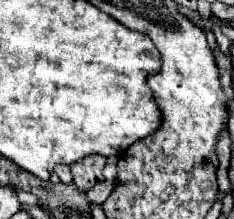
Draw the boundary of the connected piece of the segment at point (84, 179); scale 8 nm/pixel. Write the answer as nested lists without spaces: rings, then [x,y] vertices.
[[[90,155],[88,159],[80,159],[80,163],[72,163],[72,175],[74,175],[74,183],[78,185],[78,189],[88,191],[94,183],[102,181],[102,167],[106,165],[104,155]]]

